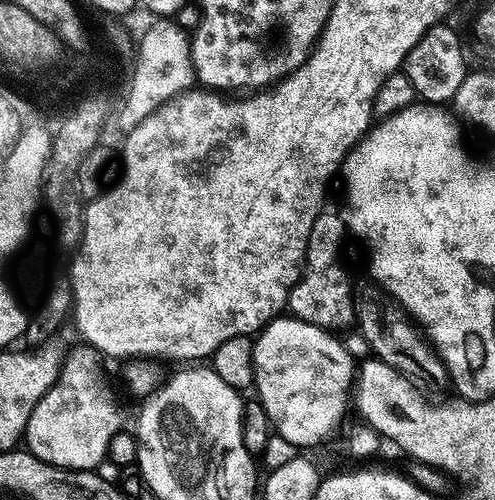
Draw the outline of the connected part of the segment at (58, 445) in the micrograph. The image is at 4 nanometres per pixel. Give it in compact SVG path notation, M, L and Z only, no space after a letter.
M90 344L77 345L60 361L56 380L31 410L23 437L28 451L54 468L71 470L96 469L106 459L109 442L115 433L122 431L121 408L117 396L101 369L103 357Z

